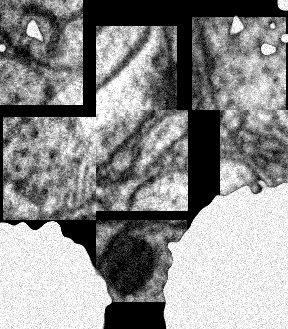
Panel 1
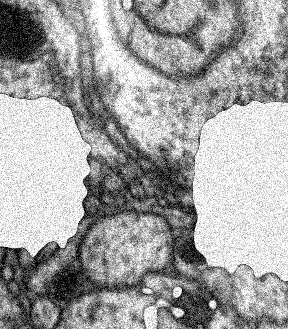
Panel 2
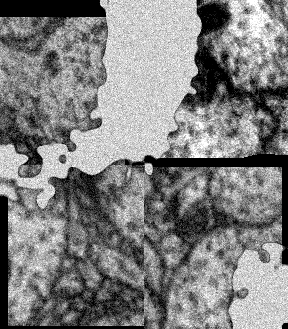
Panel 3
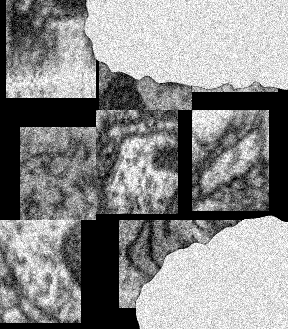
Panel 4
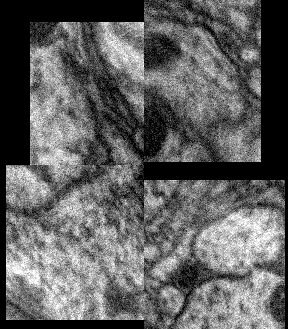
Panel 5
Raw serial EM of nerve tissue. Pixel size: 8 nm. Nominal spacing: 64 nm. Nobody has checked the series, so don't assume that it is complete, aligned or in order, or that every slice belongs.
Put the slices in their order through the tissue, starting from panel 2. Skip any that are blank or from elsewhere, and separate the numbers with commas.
2, 5, 4, 3, 1

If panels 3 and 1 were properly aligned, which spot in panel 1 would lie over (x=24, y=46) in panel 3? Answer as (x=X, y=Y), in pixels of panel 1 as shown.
(x=70, y=73)

